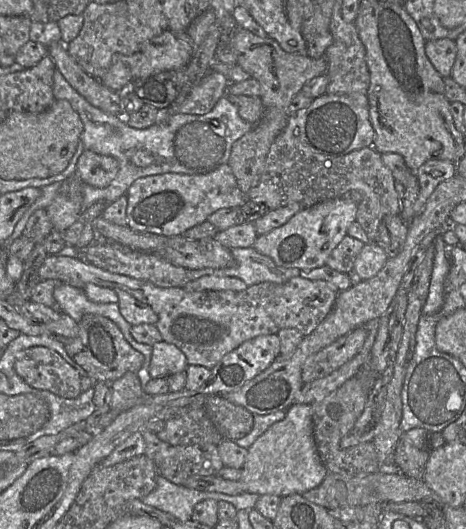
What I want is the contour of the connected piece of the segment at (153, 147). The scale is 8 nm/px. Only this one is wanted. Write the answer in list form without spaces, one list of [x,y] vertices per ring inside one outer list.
[[[56,67],[53,73],[53,95],[55,100],[69,101],[79,114],[83,123],[81,141],[85,150],[114,157],[119,163],[118,174],[108,186],[98,188],[82,184],[82,211],[96,202],[114,202],[141,177],[163,173],[209,173],[228,163],[233,144],[254,126],[240,117],[237,107],[224,95],[206,114],[172,113],[167,120],[160,120],[148,128],[136,129],[126,123],[125,117],[108,114],[91,105]]]

